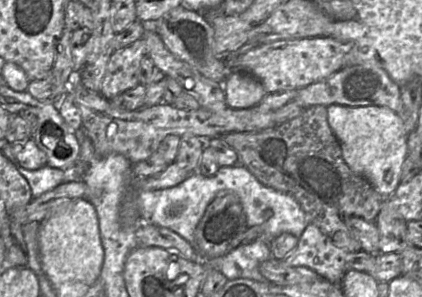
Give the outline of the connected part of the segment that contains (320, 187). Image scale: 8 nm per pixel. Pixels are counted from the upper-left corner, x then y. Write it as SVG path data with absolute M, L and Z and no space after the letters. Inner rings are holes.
M315 105L305 108L297 117L265 130L229 132L218 137L237 152L239 163L261 183L292 196L309 220L332 239L336 232L349 232L344 223L347 216L374 221L384 197L348 166L327 117L327 108Z

